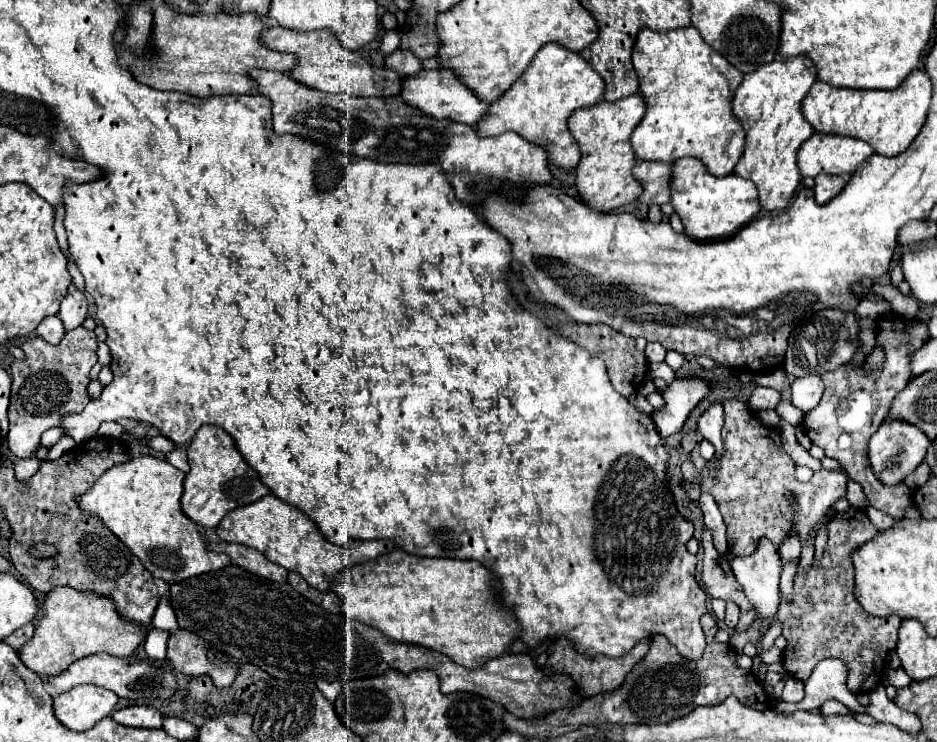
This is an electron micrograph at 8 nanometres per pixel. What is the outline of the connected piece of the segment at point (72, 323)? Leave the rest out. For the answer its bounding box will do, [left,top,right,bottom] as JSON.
[59,285,89,331]

